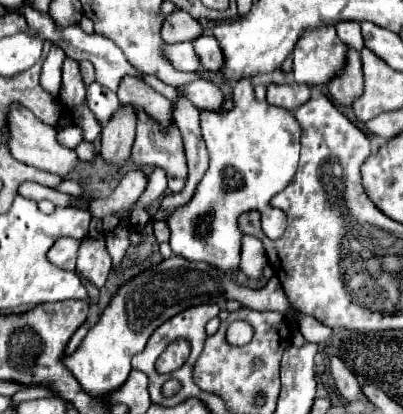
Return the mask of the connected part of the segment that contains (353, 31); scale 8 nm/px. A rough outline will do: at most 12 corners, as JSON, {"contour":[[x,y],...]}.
{"contour":[[338,22],[338,38],[362,50],[358,22]]}

